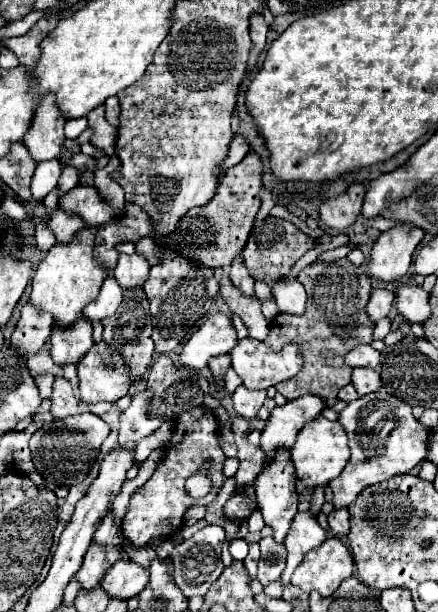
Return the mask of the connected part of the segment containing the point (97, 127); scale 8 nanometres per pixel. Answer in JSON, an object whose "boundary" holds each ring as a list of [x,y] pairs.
{"boundary":[[[104,106],[94,108],[88,116],[88,128],[92,130],[90,144],[102,150],[106,156],[114,154],[114,144],[116,144],[116,128],[110,126],[104,118]]]}

